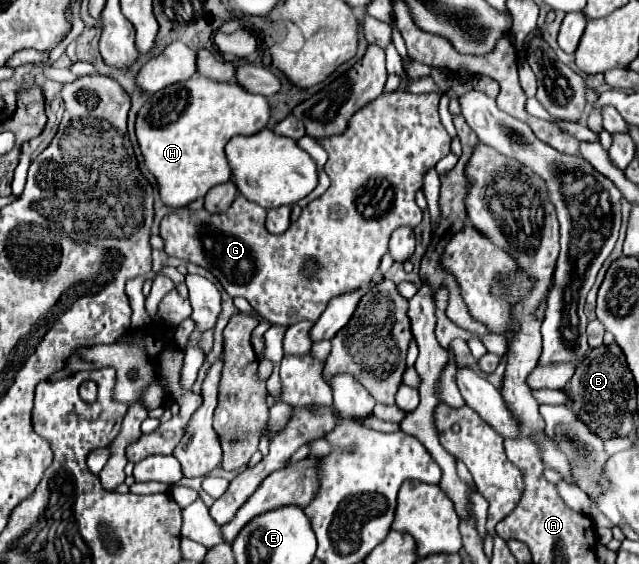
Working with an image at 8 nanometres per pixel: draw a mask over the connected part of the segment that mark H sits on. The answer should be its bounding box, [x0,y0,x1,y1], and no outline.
[135,75,271,207]

